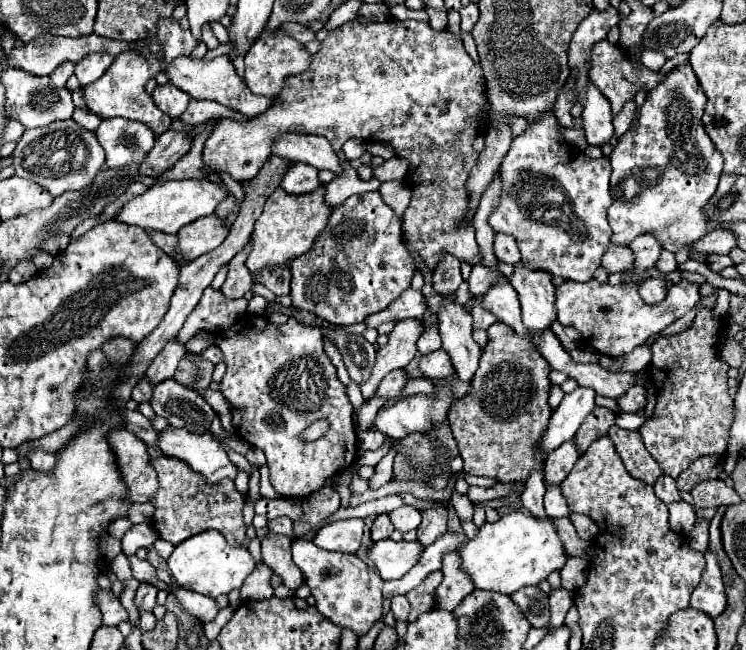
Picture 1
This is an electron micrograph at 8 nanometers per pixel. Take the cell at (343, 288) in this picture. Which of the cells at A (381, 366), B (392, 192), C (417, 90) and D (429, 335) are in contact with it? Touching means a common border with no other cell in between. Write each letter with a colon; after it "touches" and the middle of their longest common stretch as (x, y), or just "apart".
A: apart
B: touches (388, 204)
C: touches (402, 235)
D: apart

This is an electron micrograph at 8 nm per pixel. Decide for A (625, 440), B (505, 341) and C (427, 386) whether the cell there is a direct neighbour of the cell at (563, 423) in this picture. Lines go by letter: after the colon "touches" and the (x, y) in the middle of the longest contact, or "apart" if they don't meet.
A: apart
B: touches (542, 433)
C: apart

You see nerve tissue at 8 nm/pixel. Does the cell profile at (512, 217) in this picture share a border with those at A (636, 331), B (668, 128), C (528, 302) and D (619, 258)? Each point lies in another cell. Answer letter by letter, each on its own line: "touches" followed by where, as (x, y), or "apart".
A: touches (578, 281)
B: touches (612, 201)
C: touches (535, 269)
D: touches (604, 254)

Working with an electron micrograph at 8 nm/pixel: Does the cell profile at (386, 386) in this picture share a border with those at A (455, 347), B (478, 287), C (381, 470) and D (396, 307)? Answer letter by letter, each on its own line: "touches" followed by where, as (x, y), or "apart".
A: apart
B: apart
C: apart
D: apart

